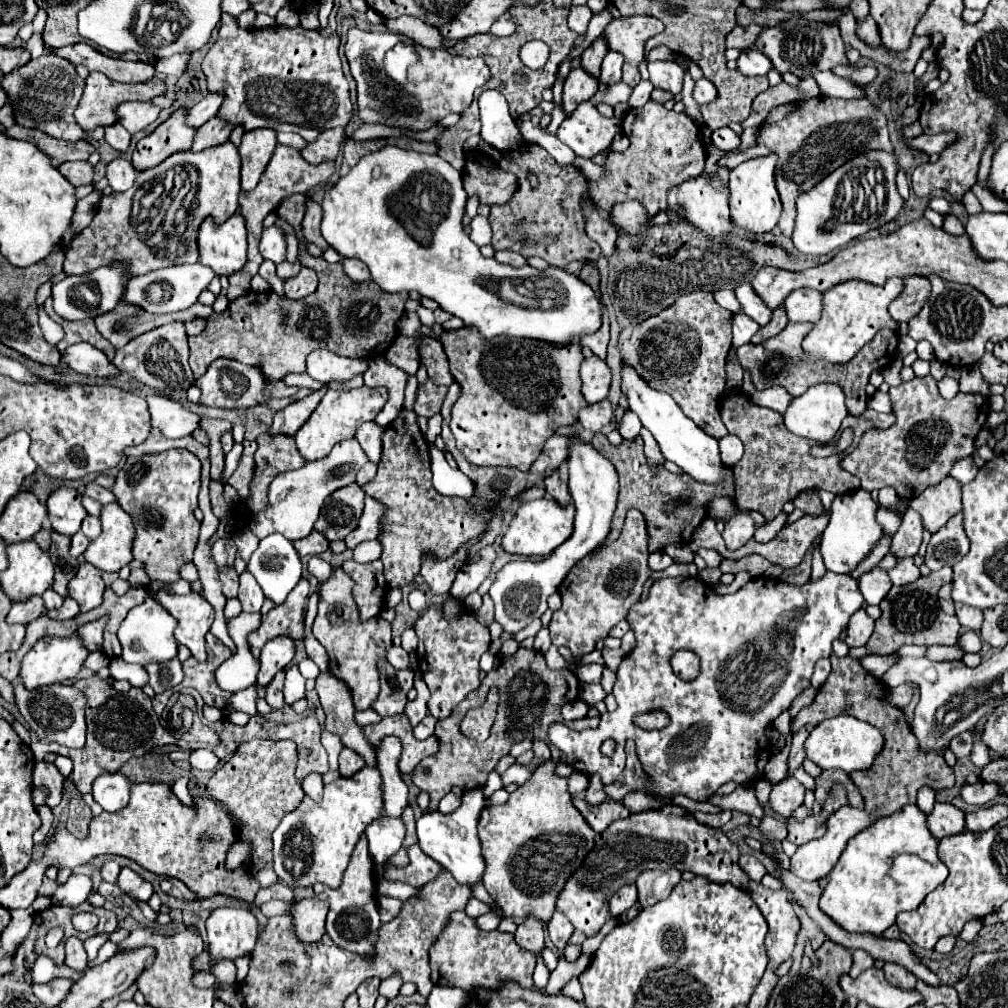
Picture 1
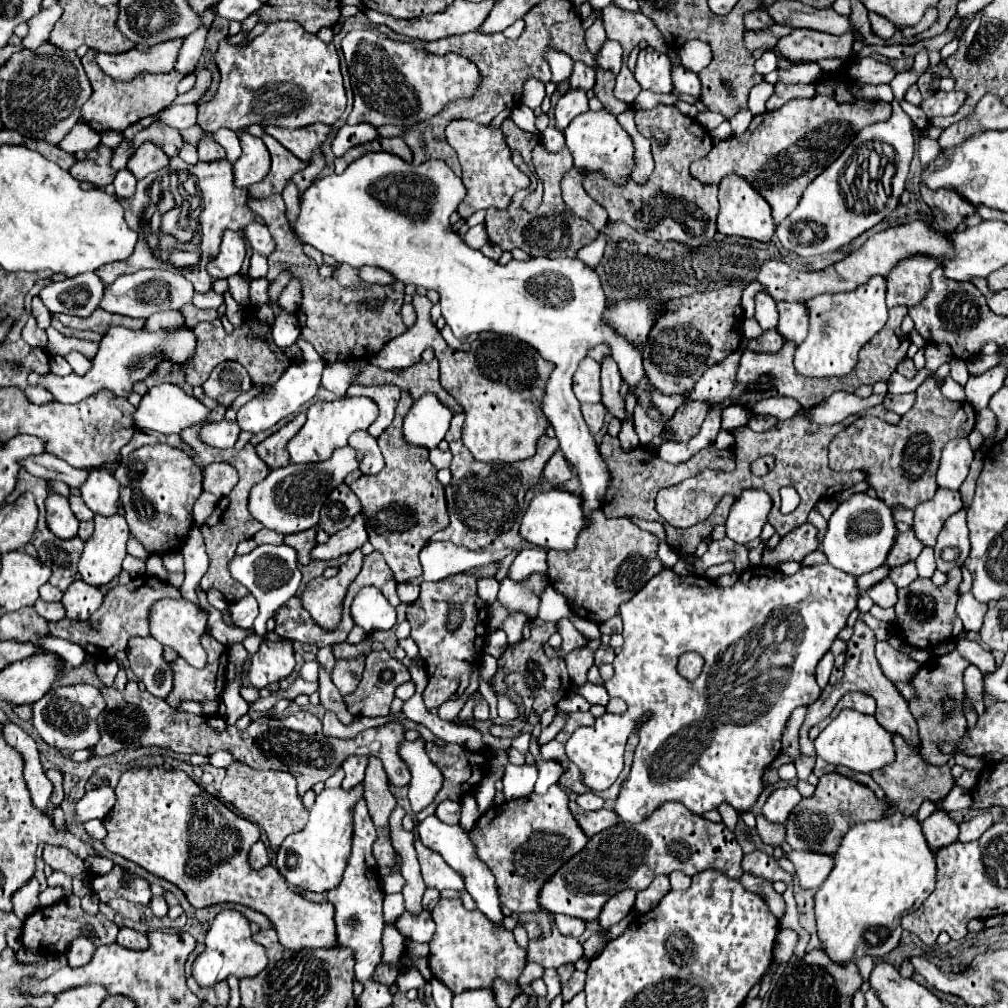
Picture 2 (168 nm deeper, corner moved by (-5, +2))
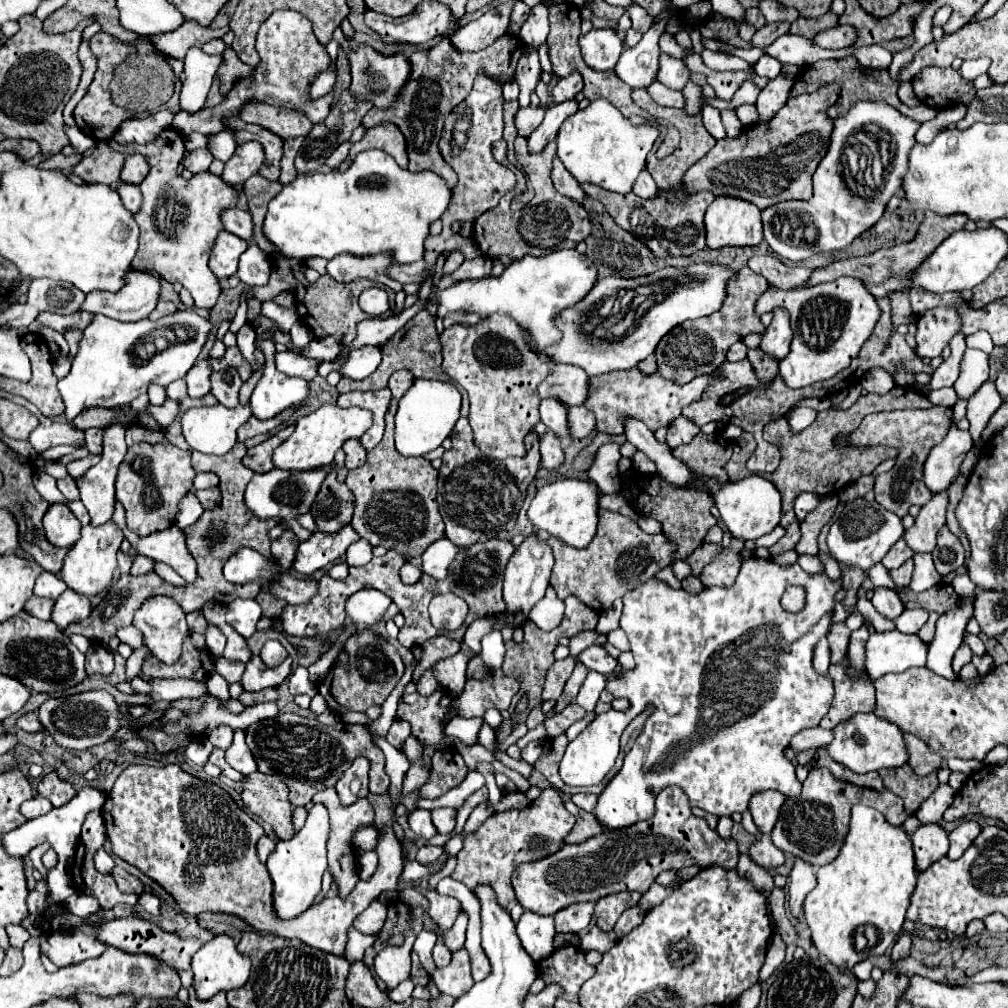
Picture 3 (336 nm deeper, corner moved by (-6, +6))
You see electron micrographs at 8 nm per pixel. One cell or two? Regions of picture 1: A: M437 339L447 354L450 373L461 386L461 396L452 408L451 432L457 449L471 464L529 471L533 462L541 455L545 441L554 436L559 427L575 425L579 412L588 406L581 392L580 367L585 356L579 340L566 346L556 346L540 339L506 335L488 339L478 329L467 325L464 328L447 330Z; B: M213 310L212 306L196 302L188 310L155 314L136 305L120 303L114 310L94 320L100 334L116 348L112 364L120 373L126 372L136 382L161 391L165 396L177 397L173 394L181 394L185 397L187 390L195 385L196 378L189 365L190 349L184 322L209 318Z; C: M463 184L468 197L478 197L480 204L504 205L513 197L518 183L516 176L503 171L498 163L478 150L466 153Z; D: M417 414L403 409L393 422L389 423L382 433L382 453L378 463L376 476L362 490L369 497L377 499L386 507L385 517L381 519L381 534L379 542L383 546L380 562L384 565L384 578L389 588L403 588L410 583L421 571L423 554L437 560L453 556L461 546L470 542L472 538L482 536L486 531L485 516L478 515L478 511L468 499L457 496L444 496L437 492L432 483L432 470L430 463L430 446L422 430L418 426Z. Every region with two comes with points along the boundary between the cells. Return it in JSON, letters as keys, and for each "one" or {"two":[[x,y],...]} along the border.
{"A":"one","B":{"two":[[183,323],[181,321],[164,323],[133,337],[123,347],[116,349]]},"C":"one","D":"one"}

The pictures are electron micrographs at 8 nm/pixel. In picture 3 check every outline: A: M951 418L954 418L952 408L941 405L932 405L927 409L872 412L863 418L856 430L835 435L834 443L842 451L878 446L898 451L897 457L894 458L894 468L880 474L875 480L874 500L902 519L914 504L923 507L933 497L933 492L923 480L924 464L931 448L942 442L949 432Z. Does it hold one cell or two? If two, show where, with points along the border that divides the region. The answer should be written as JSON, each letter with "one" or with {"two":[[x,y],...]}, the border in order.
{"A":"one"}

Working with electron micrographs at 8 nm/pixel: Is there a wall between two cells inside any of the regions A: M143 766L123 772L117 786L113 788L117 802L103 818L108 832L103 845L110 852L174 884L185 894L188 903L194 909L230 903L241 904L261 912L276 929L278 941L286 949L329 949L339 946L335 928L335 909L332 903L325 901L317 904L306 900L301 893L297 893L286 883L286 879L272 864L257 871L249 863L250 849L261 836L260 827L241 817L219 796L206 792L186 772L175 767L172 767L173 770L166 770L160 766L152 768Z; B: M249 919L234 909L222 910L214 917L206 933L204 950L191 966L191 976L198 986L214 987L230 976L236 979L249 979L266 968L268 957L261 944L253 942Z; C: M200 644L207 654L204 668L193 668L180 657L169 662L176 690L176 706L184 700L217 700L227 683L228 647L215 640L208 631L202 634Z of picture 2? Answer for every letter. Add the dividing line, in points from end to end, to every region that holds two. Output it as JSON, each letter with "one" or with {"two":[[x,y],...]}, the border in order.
{"A":"one","B":"one","C":"one"}

